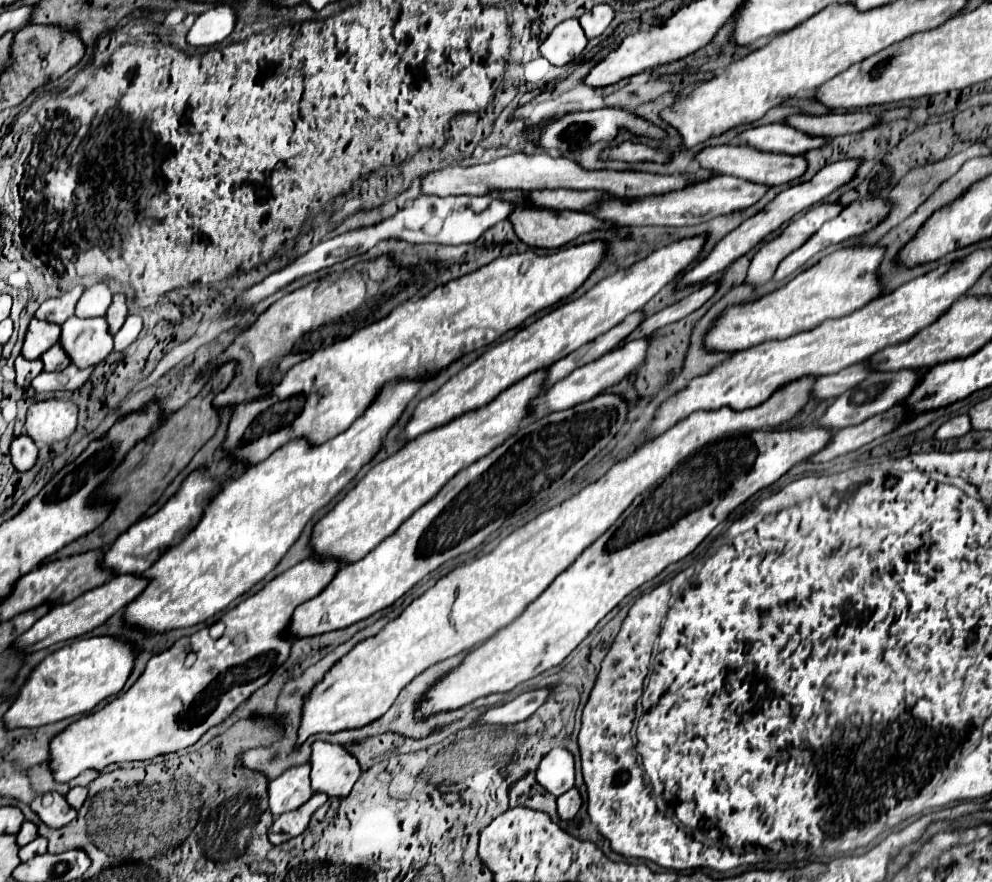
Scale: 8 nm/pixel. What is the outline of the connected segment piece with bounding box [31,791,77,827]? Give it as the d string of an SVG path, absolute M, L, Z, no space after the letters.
M51 793L53 801L51 805L43 805L43 797L35 797L35 801L31 803L31 809L41 817L41 821L49 827L63 827L69 821L73 821L77 817L77 811L65 801L63 795L59 793Z

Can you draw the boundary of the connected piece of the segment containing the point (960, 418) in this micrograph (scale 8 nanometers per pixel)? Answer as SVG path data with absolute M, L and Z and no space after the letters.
M957 415L947 419L935 433L937 441L947 441L947 439L957 439L963 437L971 431L971 423L969 423L969 415Z

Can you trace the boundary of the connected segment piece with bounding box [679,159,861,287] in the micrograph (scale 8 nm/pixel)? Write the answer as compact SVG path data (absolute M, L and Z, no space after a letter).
M843 159L843 161L837 161L837 163L831 163L827 167L823 167L811 181L805 181L805 183L799 183L799 185L793 185L789 187L787 191L779 193L769 205L765 205L763 211L759 211L757 215L753 215L751 219L747 219L743 225L739 225L735 231L731 231L729 235L725 235L717 245L715 249L699 263L693 265L693 269L689 269L683 279L681 279L681 287L683 285L693 285L693 283L701 283L701 281L707 281L711 275L717 275L719 271L723 271L727 265L731 265L735 259L739 259L741 255L745 255L749 249L753 249L759 241L763 241L769 233L773 233L775 229L779 229L783 223L787 223L791 217L795 217L797 213L801 213L803 209L823 201L827 195L831 195L835 189L847 185L855 175L857 175L857 169L861 165L861 159Z

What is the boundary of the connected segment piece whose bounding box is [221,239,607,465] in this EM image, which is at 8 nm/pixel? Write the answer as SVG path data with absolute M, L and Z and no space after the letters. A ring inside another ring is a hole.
M595 239L589 243L565 247L553 255L537 255L535 251L513 253L513 255L497 257L489 265L469 275L453 279L445 285L437 285L429 295L417 301L411 299L399 305L395 311L391 311L391 315L387 315L379 323L371 323L371 327L363 327L361 331L355 331L351 339L343 339L341 343L333 343L331 347L323 351L315 351L311 359L295 365L285 375L281 385L277 385L267 397L251 399L251 401L237 405L233 409L233 417L227 429L227 439L223 441L221 449L237 457L239 461L249 461L251 465L255 465L267 459L275 449L279 449L283 443L295 437L305 437L309 439L309 443L317 443L317 445L325 443L327 439L343 433L367 409L367 405L375 399L375 395L379 393L379 387L383 387L385 381L395 379L395 377L435 375L441 369L449 367L459 357L463 357L465 353L493 343L505 331L521 325L525 319L529 319L537 311L551 307L553 303L575 293L587 281L587 277L605 261L603 259L605 249L607 249L607 243L601 239ZM319 389L325 391L325 397L321 399L321 403L317 407L303 405L305 399L313 391L319 391Z

